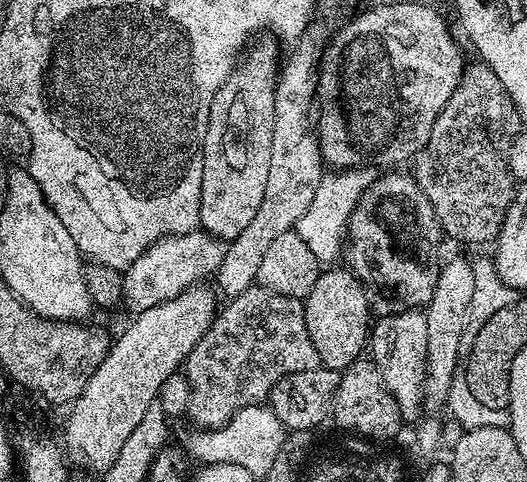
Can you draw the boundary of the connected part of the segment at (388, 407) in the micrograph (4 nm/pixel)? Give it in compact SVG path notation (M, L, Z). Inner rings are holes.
M361 356L351 362L340 375L340 383L332 401L336 414L332 418L335 425L339 425L344 432L353 432L375 442L384 442L394 437L404 425L398 404L394 396L384 386L380 369L371 357Z

